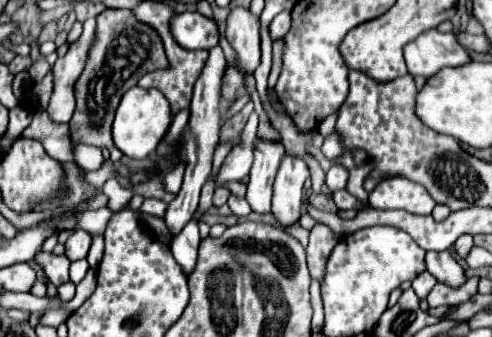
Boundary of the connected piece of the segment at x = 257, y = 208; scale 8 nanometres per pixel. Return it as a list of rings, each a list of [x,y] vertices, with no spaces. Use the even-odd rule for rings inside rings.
[[[257,140],[255,162],[251,168],[251,180],[247,184],[247,194],[245,194],[245,200],[249,202],[251,210],[257,214],[267,214],[271,210],[273,180],[283,156],[285,156],[283,144]]]

